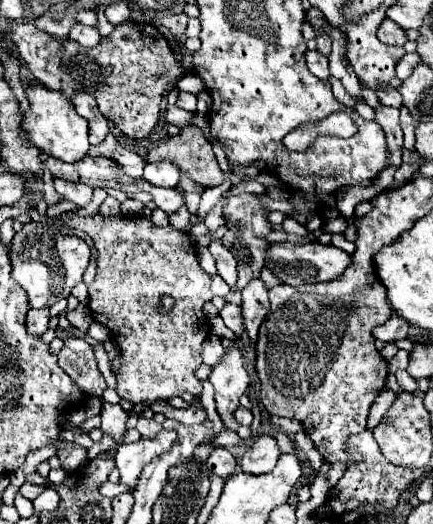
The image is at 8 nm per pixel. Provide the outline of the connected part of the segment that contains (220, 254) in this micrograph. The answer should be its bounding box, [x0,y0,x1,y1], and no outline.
[209,240,239,290]

